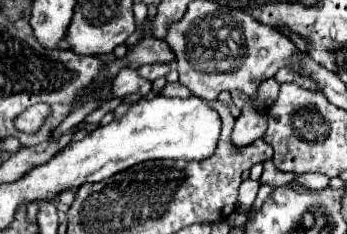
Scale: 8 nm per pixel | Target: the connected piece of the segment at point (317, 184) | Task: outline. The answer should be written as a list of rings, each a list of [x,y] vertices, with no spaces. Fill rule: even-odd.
[[[299,174],[293,178],[291,184],[301,186],[305,190],[321,190],[327,186],[327,182],[329,182],[329,178],[321,176],[321,174]]]

